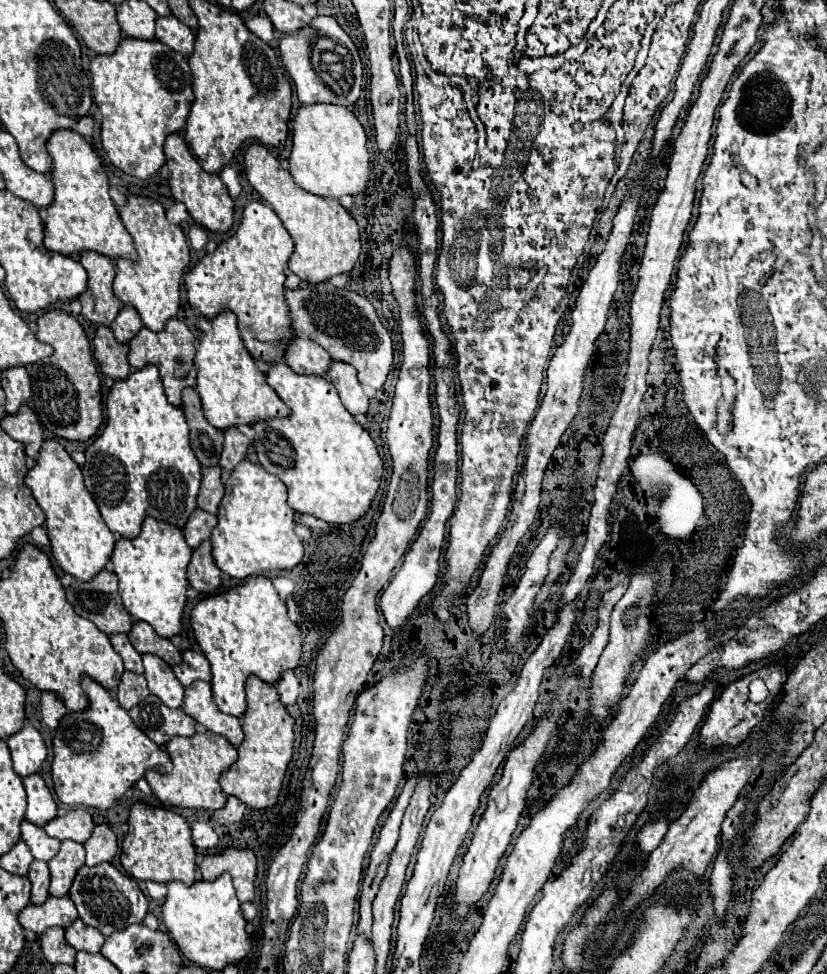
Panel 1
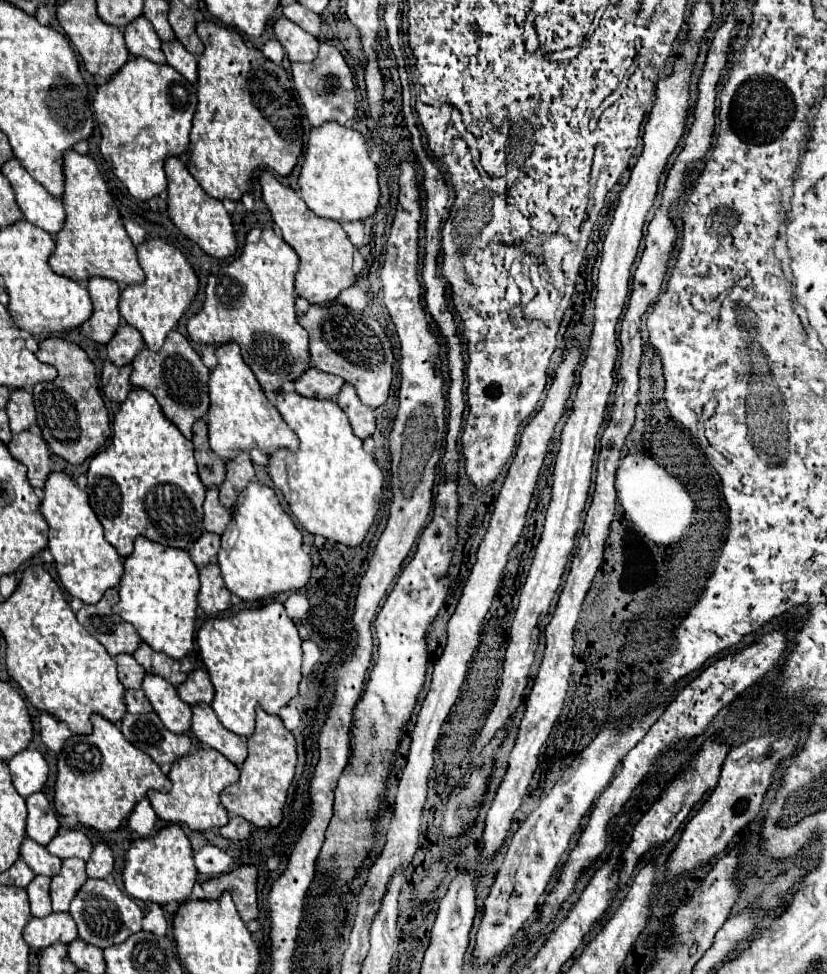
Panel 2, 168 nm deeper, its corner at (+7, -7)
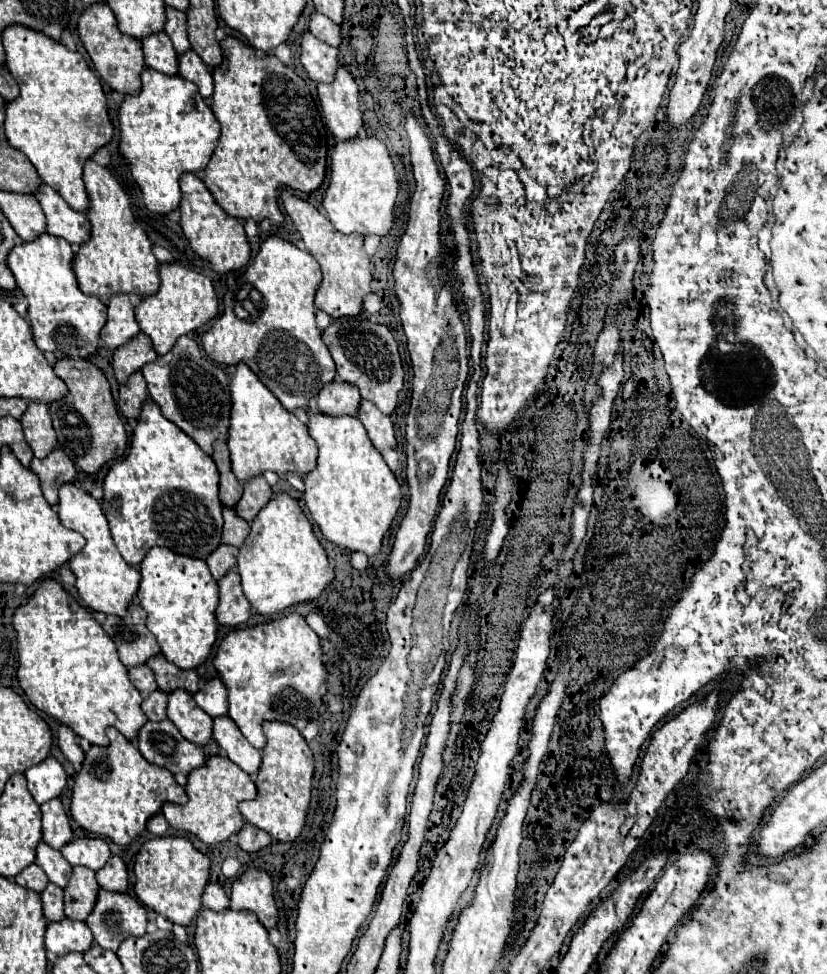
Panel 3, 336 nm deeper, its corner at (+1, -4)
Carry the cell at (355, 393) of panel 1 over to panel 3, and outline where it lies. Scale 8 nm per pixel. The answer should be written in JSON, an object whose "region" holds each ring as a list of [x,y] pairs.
{"region":[[[361,399],[359,403],[359,411],[357,411],[357,419],[363,423],[371,443],[383,451],[387,447],[395,447],[395,433],[393,433],[393,423],[389,419],[389,415],[383,415],[371,401]]]}

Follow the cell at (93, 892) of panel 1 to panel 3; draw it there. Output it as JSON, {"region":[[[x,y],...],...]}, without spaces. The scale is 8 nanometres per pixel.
{"region":[[[99,889],[95,907],[89,913],[85,923],[93,931],[93,939],[99,947],[109,949],[109,951],[117,951],[121,941],[125,941],[127,937],[141,937],[147,931],[147,911],[129,893],[115,893],[115,891]]]}

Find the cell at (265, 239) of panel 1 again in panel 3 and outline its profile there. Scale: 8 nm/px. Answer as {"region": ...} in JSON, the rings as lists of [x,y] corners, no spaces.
{"region":[[[269,235],[253,263],[233,281],[223,297],[221,317],[201,337],[205,353],[225,365],[245,361],[287,411],[307,409],[307,399],[319,393],[319,385],[335,377],[335,363],[315,325],[313,293],[321,281],[319,263],[311,253]]]}

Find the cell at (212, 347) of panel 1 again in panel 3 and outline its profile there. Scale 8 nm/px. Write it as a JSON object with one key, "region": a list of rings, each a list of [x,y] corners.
{"region":[[[241,361],[235,365],[235,373],[229,383],[231,411],[229,411],[229,437],[227,447],[231,453],[231,469],[235,477],[245,483],[263,471],[275,471],[285,475],[287,471],[305,475],[315,467],[317,445],[293,413],[289,413],[277,397],[259,381],[259,377],[247,369]]]}

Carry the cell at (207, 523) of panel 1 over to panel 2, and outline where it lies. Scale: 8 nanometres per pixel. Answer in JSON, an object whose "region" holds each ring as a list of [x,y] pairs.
{"region":[[[205,532],[205,534],[193,544],[193,548],[189,550],[189,554],[191,554],[195,566],[201,570],[201,568],[205,568],[205,564],[209,564],[209,562],[217,556],[219,548],[221,548],[221,538],[219,538],[217,534]]]}

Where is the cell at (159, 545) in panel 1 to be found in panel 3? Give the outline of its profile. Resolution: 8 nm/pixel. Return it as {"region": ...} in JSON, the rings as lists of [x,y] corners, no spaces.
{"region":[[[151,547],[139,569],[141,585],[137,597],[147,613],[147,629],[155,635],[161,653],[179,669],[201,665],[209,657],[217,637],[215,605],[219,595],[217,581],[211,577],[205,561],[173,553],[165,547]]]}

